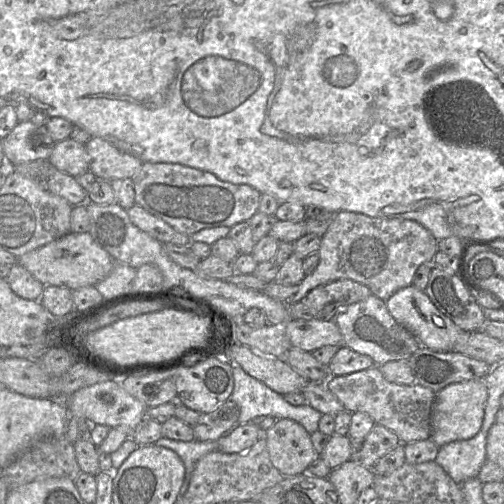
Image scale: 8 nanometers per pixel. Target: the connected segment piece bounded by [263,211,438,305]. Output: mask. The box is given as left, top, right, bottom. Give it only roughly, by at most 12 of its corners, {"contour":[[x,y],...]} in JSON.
{"contour":[[340,211],[316,269],[263,292],[285,305],[341,279],[386,301],[432,264],[414,220]]}

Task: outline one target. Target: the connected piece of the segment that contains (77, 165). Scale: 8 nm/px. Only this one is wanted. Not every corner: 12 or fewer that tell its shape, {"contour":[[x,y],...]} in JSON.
{"contour":[[56,142],[48,161],[73,177],[89,171],[85,144]]}

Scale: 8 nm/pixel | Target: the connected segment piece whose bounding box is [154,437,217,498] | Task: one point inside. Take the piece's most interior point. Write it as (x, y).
(190, 452)

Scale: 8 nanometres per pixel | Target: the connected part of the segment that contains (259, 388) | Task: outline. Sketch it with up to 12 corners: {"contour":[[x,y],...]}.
{"contour":[[232,363],[230,399],[238,424],[257,416],[292,419],[310,435],[322,413],[291,405],[281,394]]}

